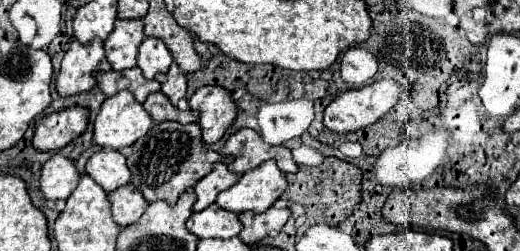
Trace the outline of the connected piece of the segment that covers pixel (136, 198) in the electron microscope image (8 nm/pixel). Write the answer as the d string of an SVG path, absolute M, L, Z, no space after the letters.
M130 183L118 187L116 191L110 191L108 201L112 203L112 219L120 227L136 223L148 205L148 201L140 195L140 191Z

